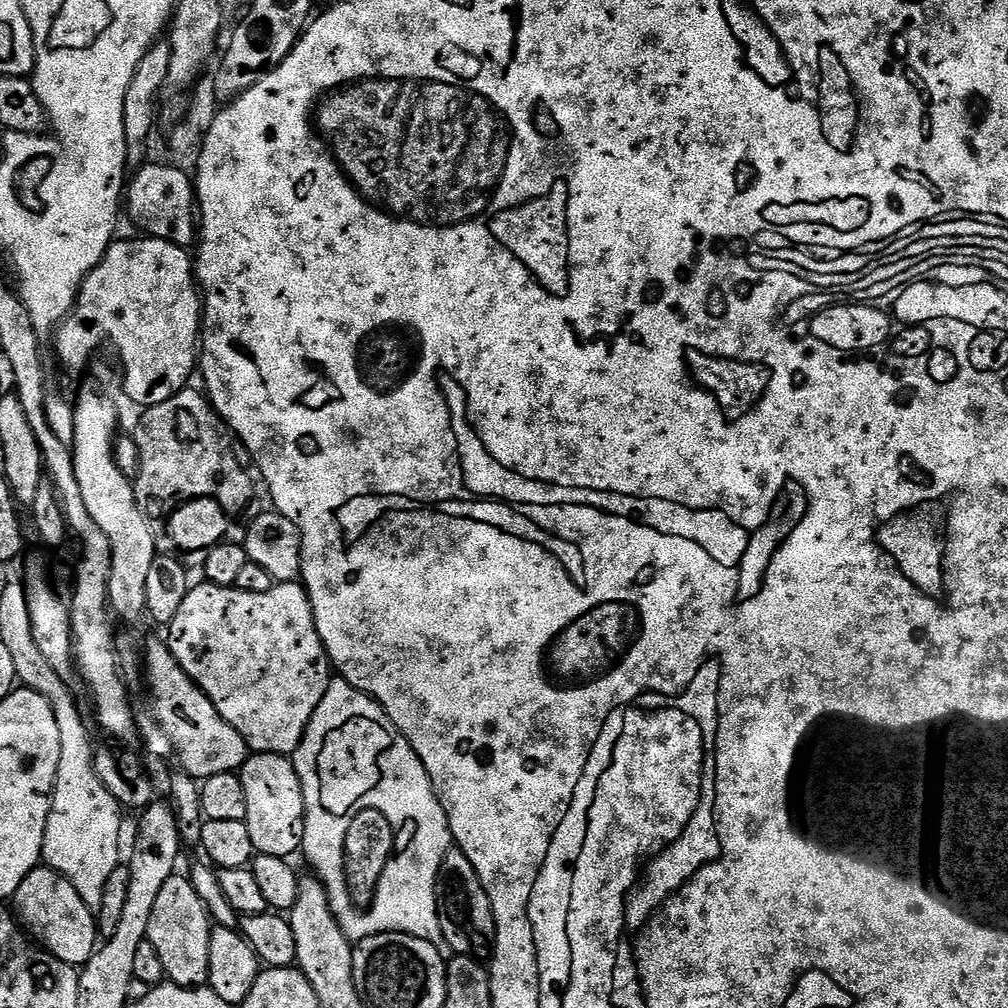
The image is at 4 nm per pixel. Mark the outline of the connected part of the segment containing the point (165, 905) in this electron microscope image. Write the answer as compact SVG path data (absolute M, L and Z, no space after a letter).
M174 874L166 878L166 886L158 893L154 910L150 914L148 941L154 946L162 962L166 980L180 987L196 988L207 985L210 974L210 934L214 924L208 907L198 898L187 875Z

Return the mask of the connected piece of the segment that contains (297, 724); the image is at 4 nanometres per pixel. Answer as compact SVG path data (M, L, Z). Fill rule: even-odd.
M200 582L197 588L196 585L189 587L186 598L182 598L182 606L178 606L178 614L174 614L172 621L166 625L166 632L168 632L168 636L166 635L167 646L174 654L174 658L178 658L182 670L186 670L186 674L190 674L190 678L204 691L206 698L210 698L210 702L214 702L218 714L222 714L222 718L226 718L226 722L230 722L230 726L234 726L234 730L238 730L238 734L242 734L242 738L248 743L249 749L253 753L273 752L279 756L288 756L295 752L297 746L302 742L304 731L318 702L322 702L322 694L326 694L330 679L328 651L324 649L324 643L316 629L314 610L303 583L276 582L273 583L270 590L266 590L266 594L246 594L235 586L223 588L217 584Z

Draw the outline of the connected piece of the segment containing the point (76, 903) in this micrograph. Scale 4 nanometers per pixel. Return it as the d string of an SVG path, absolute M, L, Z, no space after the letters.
M38 866L18 886L14 897L15 915L26 929L27 935L44 951L62 962L83 966L96 953L98 947L98 920L78 898L78 890L66 882L54 869Z

